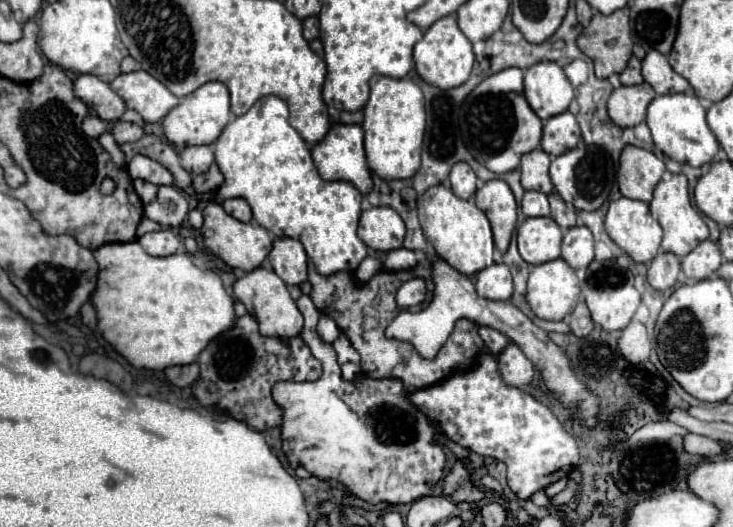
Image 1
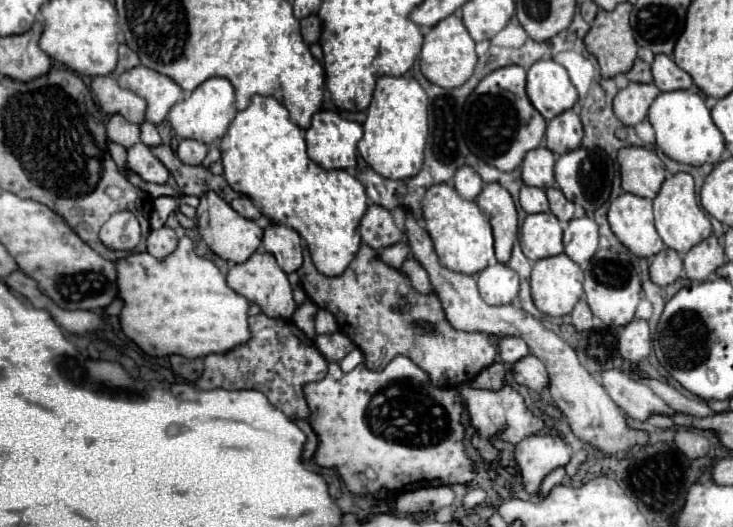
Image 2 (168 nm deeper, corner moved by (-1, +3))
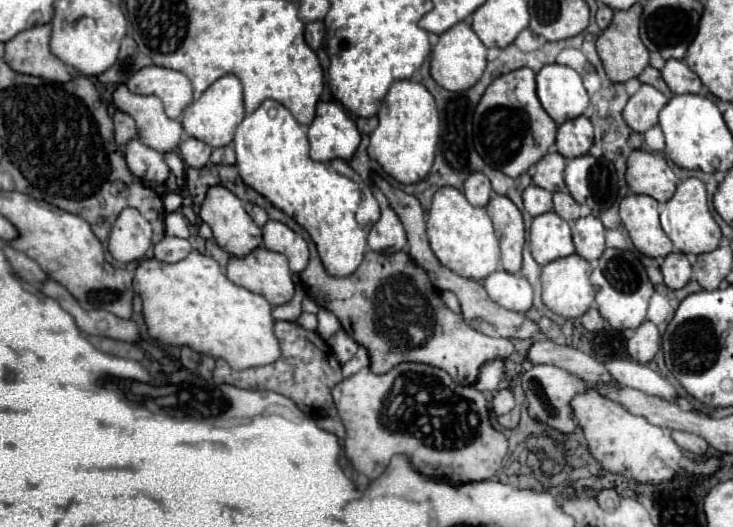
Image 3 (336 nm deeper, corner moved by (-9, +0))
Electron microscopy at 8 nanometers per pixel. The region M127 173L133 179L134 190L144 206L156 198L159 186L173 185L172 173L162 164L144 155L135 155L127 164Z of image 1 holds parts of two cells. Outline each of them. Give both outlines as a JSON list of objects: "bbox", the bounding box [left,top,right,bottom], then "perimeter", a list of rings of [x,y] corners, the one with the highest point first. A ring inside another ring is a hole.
[{"bbox":[127,155,173,186],"perimeter":[[[135,155],[127,164],[127,173],[131,179],[143,179],[144,182],[153,183],[157,186],[173,185],[172,173],[162,164],[144,155]]]},{"bbox":[133,178,159,206],"perimeter":[[[140,178],[133,180],[133,184],[134,190],[136,190],[136,194],[140,197],[144,206],[156,198],[156,192],[158,191],[159,186],[154,185],[153,183],[144,182],[144,180]]]}]

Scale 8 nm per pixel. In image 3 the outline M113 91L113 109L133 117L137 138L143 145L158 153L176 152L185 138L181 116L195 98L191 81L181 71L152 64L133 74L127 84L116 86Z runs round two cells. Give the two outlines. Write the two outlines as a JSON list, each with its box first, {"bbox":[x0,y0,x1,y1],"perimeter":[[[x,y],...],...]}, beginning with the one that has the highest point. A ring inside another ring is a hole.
[{"bbox":[127,64,195,119],"perimeter":[[[152,64],[143,67],[131,79],[127,81],[127,89],[138,95],[155,95],[164,105],[165,114],[170,119],[181,119],[184,110],[191,104],[195,98],[194,89],[191,81],[181,71],[175,71],[166,67],[160,67]]]},{"bbox":[113,84,185,153],"perimeter":[[[126,84],[116,86],[113,91],[113,109],[133,117],[137,138],[143,145],[158,153],[176,152],[185,138],[181,119],[170,119],[165,114],[161,99],[155,95],[138,95],[129,91]]]}]

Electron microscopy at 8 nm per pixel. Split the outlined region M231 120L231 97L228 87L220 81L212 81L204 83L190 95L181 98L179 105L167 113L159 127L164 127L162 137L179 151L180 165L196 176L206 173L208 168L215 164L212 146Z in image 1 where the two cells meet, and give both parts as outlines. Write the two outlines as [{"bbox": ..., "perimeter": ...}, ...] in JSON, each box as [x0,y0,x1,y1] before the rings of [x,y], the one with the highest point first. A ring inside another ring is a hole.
[{"bbox":[159,81,231,151],"perimeter":[[[212,81],[204,83],[190,95],[181,98],[179,105],[167,113],[159,127],[164,127],[162,137],[177,151],[181,151],[189,146],[214,146],[218,136],[231,120],[231,97],[228,87],[220,81]]]},{"bbox":[179,146,215,176],"perimeter":[[[189,146],[179,151],[180,165],[193,176],[206,173],[215,164],[212,146]]]}]

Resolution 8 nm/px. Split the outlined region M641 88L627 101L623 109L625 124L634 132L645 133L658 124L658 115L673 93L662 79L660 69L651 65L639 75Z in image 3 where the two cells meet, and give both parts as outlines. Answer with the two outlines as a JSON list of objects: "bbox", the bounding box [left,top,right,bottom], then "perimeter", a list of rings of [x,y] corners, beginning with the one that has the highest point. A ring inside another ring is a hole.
[{"bbox":[638,65,673,100],"perimeter":[[[651,65],[647,66],[645,70],[639,75],[638,80],[641,81],[641,84],[651,85],[655,87],[658,91],[661,91],[667,100],[670,100],[670,97],[673,97],[673,93],[668,89],[665,81],[662,79],[662,74],[660,69],[655,69]]]},{"bbox":[623,84,667,133],"perimeter":[[[642,84],[623,109],[625,124],[634,132],[645,133],[658,124],[659,112],[667,103],[667,97],[661,91],[651,85]]]}]

